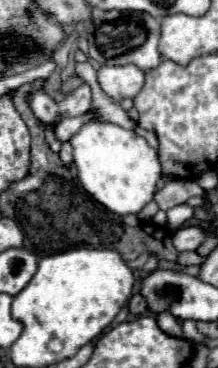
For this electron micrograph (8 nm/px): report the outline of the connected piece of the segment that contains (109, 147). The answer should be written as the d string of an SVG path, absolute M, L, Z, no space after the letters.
M90 121L82 125L82 129L70 137L70 141L82 187L108 211L124 217L138 213L146 203L152 201L156 181L160 177L160 161L144 137L112 123Z

